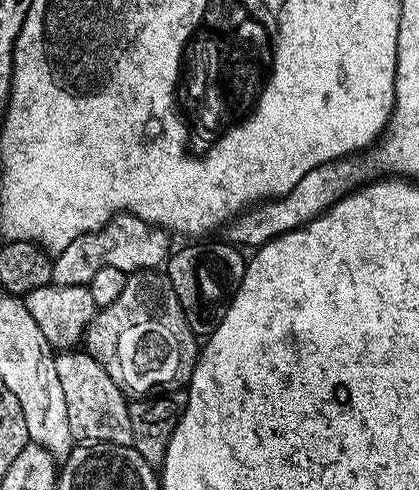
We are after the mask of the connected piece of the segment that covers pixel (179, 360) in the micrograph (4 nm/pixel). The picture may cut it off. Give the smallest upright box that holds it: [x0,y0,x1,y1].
[83,268,199,396]

